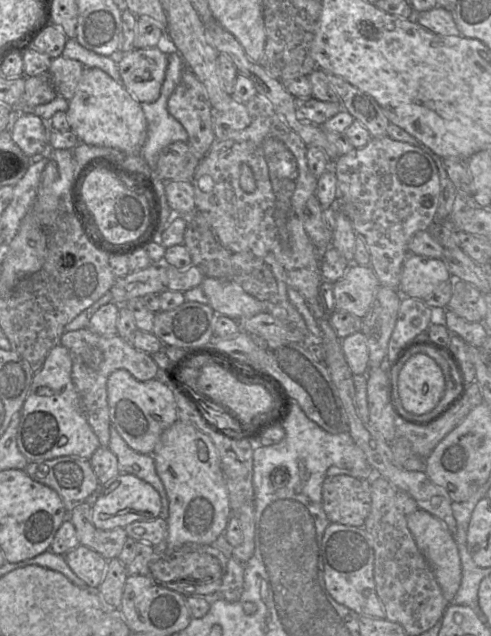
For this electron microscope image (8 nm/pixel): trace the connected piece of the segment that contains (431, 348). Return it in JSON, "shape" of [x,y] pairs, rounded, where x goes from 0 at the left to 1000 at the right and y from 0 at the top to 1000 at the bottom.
{"shape":[[[866,541],[862,544],[847,546],[835,553],[829,563],[849,557],[864,557],[882,563],[898,579],[906,594],[906,615],[890,638],[874,649],[843,653],[853,659],[882,657],[900,651],[906,645],[925,637],[941,621],[941,588],[927,563],[916,555],[890,544]]]}

